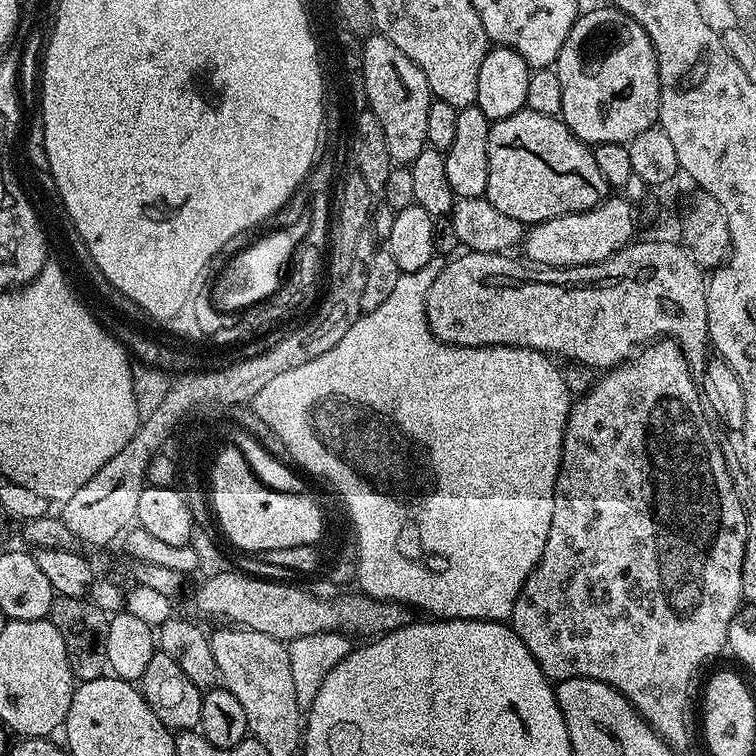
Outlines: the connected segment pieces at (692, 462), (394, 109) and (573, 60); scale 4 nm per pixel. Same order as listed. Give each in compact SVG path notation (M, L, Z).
M661 338L637 351L627 362L607 369L601 376L604 377L601 380L599 377L592 387L573 403L568 415L564 427L560 473L556 479L554 518L550 518L550 538L546 538L546 550L542 550L542 558L530 574L530 578L526 578L514 602L510 626L516 631L518 638L526 642L526 650L534 654L538 666L548 675L549 680L559 682L581 676L606 682L631 702L639 716L670 747L683 750L688 744L688 691L692 688L692 679L711 656L725 651L728 631L733 620L737 619L739 612L736 611L744 600L742 558L748 535L744 533L740 504L737 504L732 491L733 486L724 470L725 449L716 441L716 436L708 425L709 417L706 415L702 393L694 379L694 369L688 365L688 359L685 358L679 344L675 340Z
M379 34L369 35L364 42L363 67L364 75L368 78L368 92L363 99L378 118L378 122L382 122L382 134L386 134L386 146L390 150L390 158L397 165L410 166L414 158L418 158L418 154L422 154L422 150L428 147L426 121L430 119L430 106L434 97L426 82L426 74L422 74L422 70L414 66L414 62L410 62L410 58L406 58L406 54L402 54L402 50L394 46L394 42Z
M605 6L586 12L577 15L554 65L558 82L562 82L560 116L564 125L589 146L628 144L654 127L660 118L660 75L656 51L646 30L642 30L642 26L638 26L638 22L622 9Z

